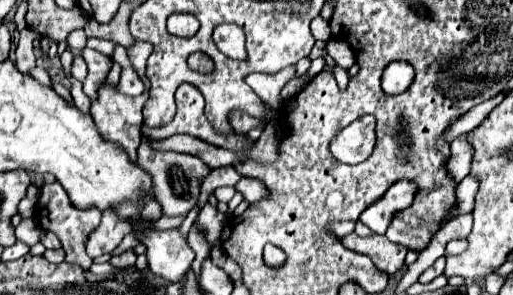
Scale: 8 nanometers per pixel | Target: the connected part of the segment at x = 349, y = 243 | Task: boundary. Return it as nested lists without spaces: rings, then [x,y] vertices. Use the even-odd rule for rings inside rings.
[[[349,233],[341,239],[343,247],[363,253],[371,257],[375,267],[387,275],[397,273],[404,266],[405,256],[408,249],[398,243],[393,243],[387,237],[359,237],[357,233]]]

